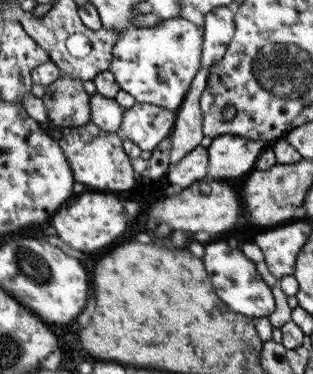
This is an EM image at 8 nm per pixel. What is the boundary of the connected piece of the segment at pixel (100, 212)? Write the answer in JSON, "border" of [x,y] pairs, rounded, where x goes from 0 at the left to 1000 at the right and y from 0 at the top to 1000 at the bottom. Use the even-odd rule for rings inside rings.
{"border":[[[319,516],[249,521],[230,548],[198,553],[169,575],[166,594],[185,634],[249,671],[313,671],[364,650],[409,607],[390,543],[358,521],[319,521]]]}

